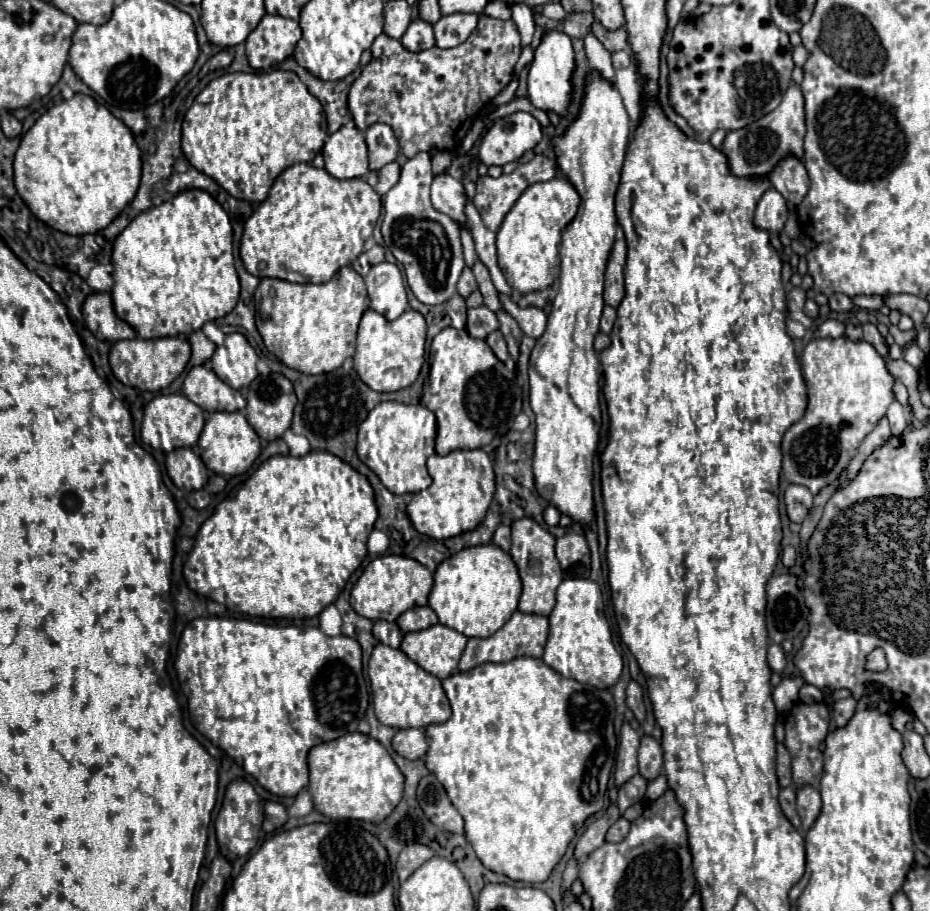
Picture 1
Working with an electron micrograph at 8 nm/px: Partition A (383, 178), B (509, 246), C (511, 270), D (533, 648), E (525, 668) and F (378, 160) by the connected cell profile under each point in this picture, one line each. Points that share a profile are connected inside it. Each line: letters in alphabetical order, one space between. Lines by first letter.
A
B C
D
E
F

